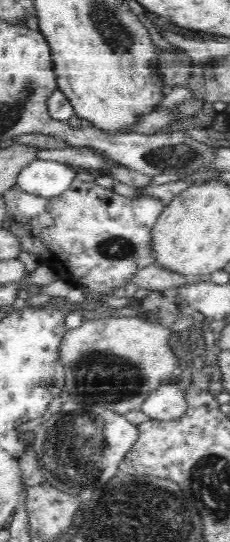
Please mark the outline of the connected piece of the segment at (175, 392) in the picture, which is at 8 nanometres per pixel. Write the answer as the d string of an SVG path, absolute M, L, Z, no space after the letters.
M172 381L162 384L148 395L141 408L150 418L164 421L178 419L187 413L186 391Z

